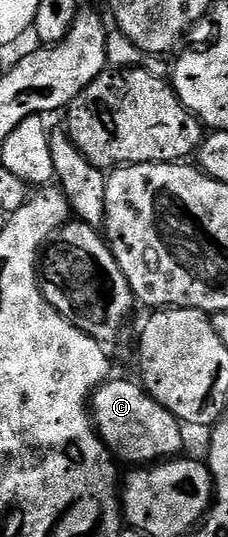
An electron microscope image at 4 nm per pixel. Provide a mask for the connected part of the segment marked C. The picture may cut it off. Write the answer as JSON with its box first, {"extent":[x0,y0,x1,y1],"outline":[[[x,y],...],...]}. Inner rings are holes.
{"extent":[92,379,183,467],"outline":[[[111,379],[103,383],[94,392],[92,416],[102,442],[119,462],[135,461],[135,466],[142,467],[147,463],[162,463],[181,454],[178,452],[182,449],[183,422],[152,399],[137,380]]]}

